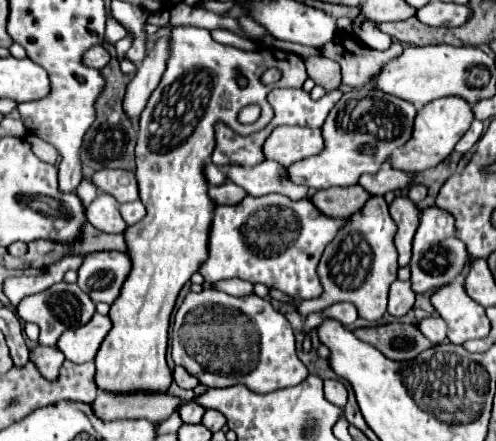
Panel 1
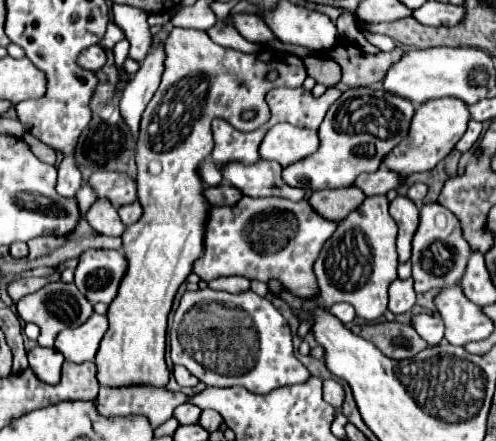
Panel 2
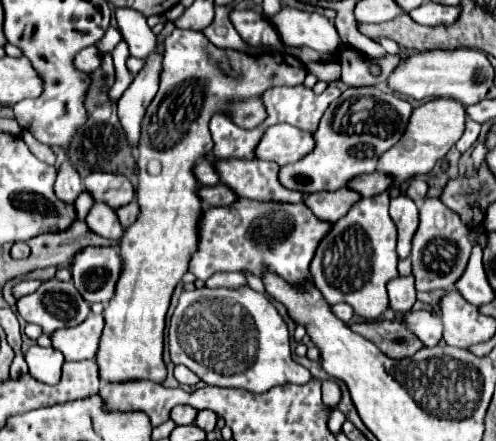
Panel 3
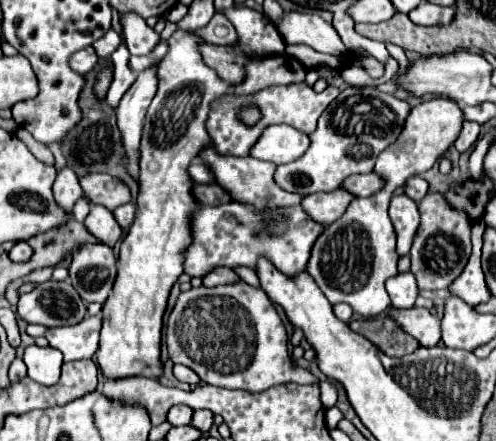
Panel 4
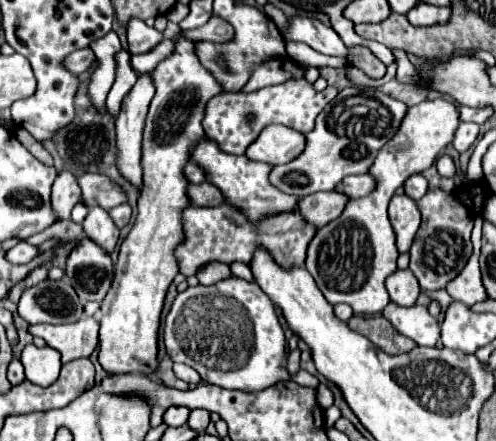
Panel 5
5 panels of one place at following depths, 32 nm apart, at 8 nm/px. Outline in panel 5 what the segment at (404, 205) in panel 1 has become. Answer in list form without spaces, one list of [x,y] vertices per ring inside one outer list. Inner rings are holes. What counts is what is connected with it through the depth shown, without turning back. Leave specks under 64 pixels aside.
[[[406,194],[394,196],[388,206],[388,216],[390,216],[390,224],[396,232],[398,250],[408,252],[412,246],[412,240],[416,236],[416,230],[420,228],[420,222],[422,222],[418,204]]]

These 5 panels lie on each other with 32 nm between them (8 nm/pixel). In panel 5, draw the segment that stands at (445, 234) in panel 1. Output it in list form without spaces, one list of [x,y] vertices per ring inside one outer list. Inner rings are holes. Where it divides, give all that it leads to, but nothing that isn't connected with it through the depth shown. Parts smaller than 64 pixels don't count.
[[[428,188],[418,206],[422,212],[422,226],[410,248],[410,270],[418,278],[420,288],[430,292],[444,288],[452,278],[456,278],[472,256],[470,232],[474,226],[474,216],[454,198],[452,192],[442,188]]]

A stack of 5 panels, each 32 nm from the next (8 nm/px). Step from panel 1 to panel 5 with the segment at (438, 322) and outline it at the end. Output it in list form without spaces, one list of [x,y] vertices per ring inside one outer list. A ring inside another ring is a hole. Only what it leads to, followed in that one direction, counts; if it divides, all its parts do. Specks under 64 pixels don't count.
[[[388,304],[382,316],[396,328],[396,332],[408,336],[418,346],[436,346],[440,340],[438,320],[428,314],[426,306],[400,308],[398,304]]]

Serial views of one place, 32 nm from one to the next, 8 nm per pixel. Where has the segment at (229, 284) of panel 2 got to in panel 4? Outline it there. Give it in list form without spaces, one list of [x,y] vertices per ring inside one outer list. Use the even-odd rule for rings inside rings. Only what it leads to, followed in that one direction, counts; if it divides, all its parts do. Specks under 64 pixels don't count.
[[[212,268],[212,272],[208,272],[208,276],[204,276],[202,284],[204,286],[218,286],[218,284],[228,284],[228,282],[236,282],[240,280],[230,268]]]

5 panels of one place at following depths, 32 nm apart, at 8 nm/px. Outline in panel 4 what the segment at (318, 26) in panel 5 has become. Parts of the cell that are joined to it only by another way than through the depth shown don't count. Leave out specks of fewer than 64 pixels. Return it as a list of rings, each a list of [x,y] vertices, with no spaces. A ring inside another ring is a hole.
[[[284,14],[282,22],[278,24],[278,32],[288,44],[306,44],[316,52],[334,56],[348,54],[338,32],[332,28],[332,24],[326,24],[318,14]]]

